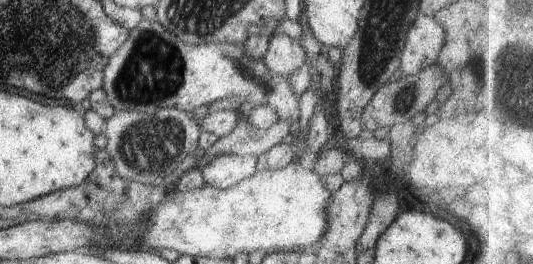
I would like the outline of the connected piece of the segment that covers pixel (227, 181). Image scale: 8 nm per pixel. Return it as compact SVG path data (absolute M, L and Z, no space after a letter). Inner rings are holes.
M225 154L200 167L205 184L217 189L227 189L251 177L256 171L257 158L239 154Z

